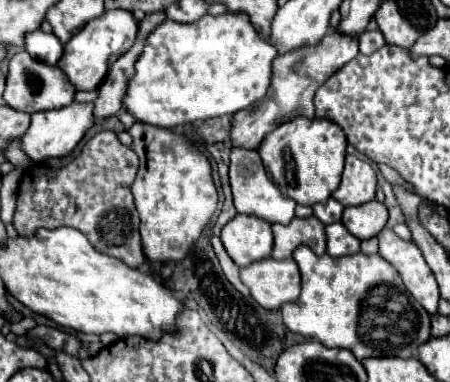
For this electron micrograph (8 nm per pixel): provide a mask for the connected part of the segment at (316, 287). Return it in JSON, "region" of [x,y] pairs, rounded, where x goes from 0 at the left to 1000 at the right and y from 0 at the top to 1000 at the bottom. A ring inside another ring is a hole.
{"region":[[[684,644],[653,654],[671,717],[662,791],[631,796],[627,827],[640,864],[693,885],[733,911],[773,911],[791,942],[822,932],[916,937],[956,885],[956,822],[898,759],[893,728],[871,691],[840,665],[738,675],[702,670]]]}

